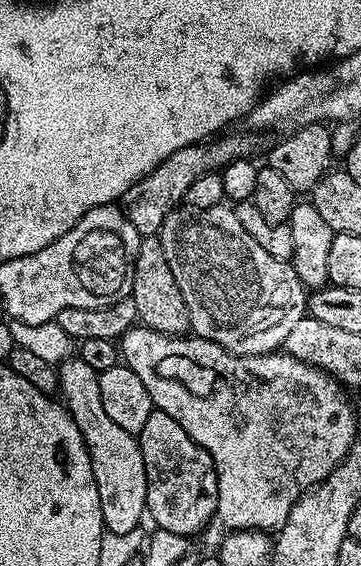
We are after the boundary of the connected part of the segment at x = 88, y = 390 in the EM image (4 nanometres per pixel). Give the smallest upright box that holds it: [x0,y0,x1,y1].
[57,356,148,534]

